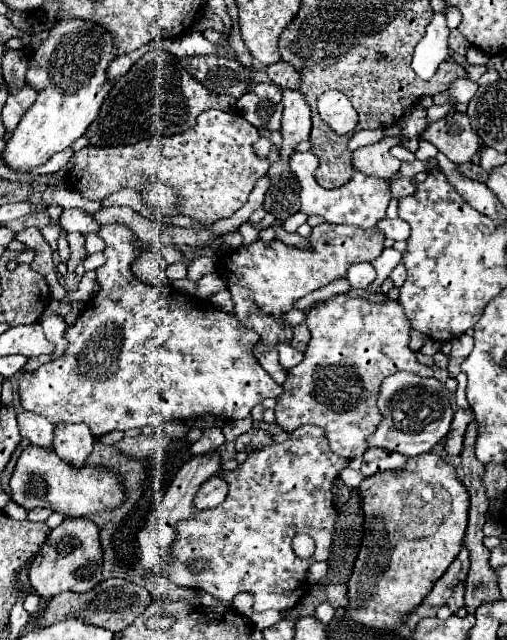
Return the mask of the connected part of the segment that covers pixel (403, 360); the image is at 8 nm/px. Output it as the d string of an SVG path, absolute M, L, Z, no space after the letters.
M333 295L331 299L311 307L307 315L307 325L311 331L311 341L303 361L291 371L287 371L285 391L283 395L277 397L277 405L275 405L275 417L277 417L275 423L289 433L301 425L317 425L325 431L325 437L333 453L345 459L359 457L367 451L365 441L381 421L377 409L377 397L383 379L397 371L409 371L419 377L433 377L433 369L419 363L415 353L409 349L411 321L407 319L407 313L403 311L399 301L385 299L383 303L373 303L361 297Z

